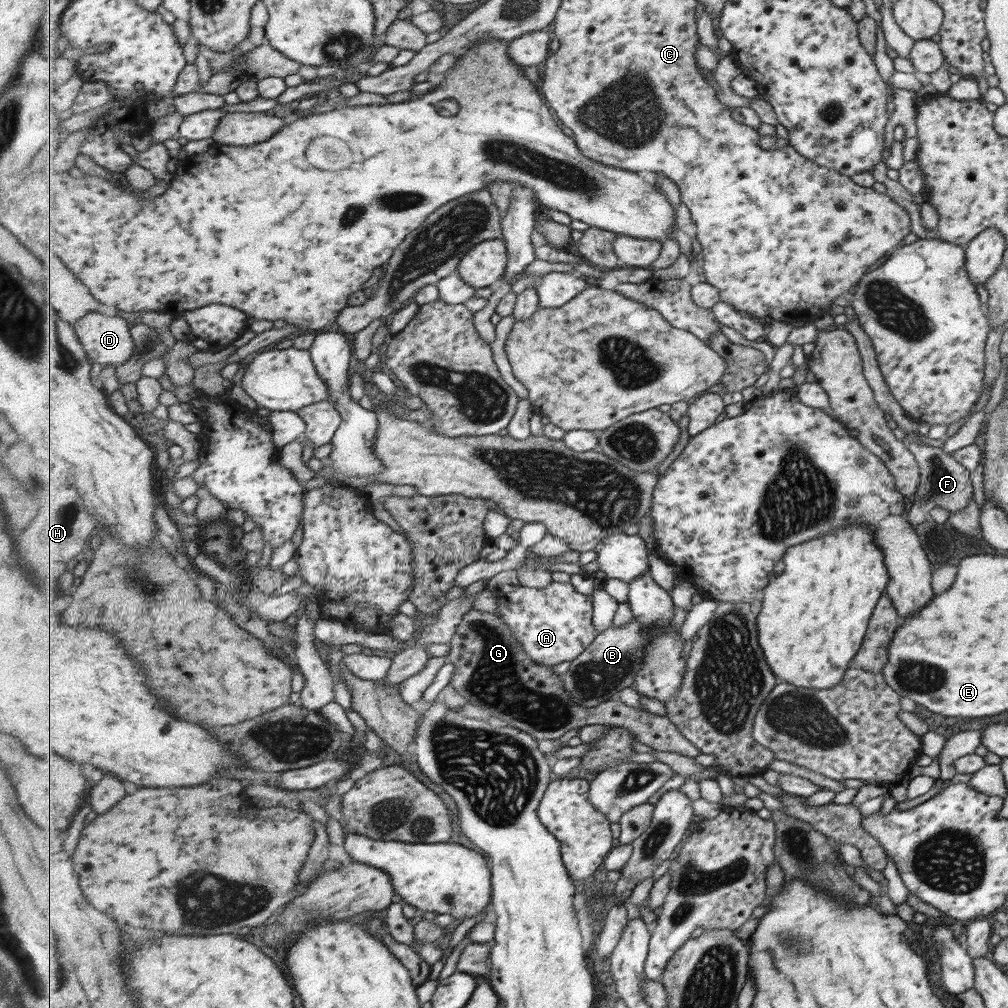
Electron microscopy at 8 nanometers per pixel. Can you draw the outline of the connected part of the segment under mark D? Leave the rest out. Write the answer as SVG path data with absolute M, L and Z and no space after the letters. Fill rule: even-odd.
M96 310L78 320L75 329L91 364L119 368L136 350L132 328L119 316L105 316Z

